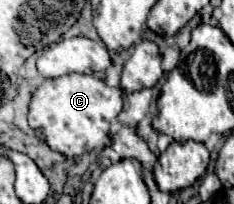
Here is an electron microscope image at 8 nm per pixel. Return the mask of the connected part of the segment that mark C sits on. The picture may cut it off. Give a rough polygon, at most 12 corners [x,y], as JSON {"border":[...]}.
{"border":[[95,75],[45,79],[29,127],[77,157],[109,145],[123,91]]}

